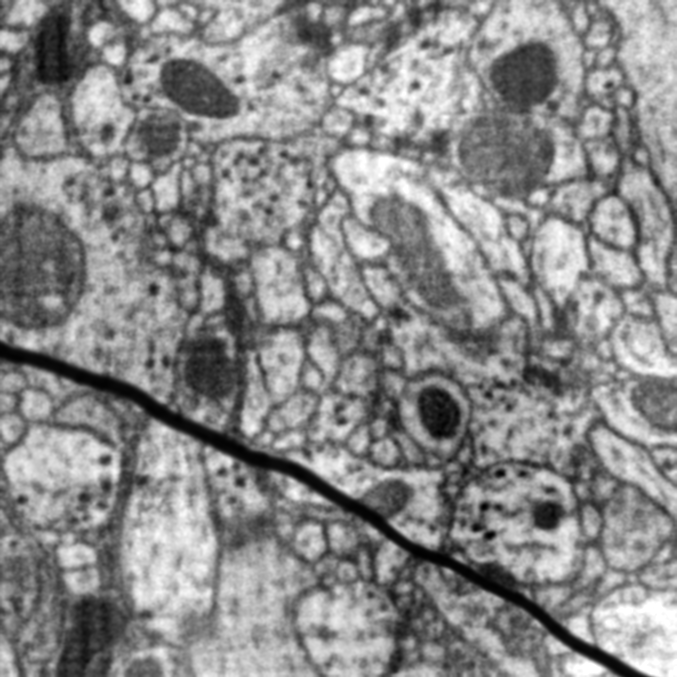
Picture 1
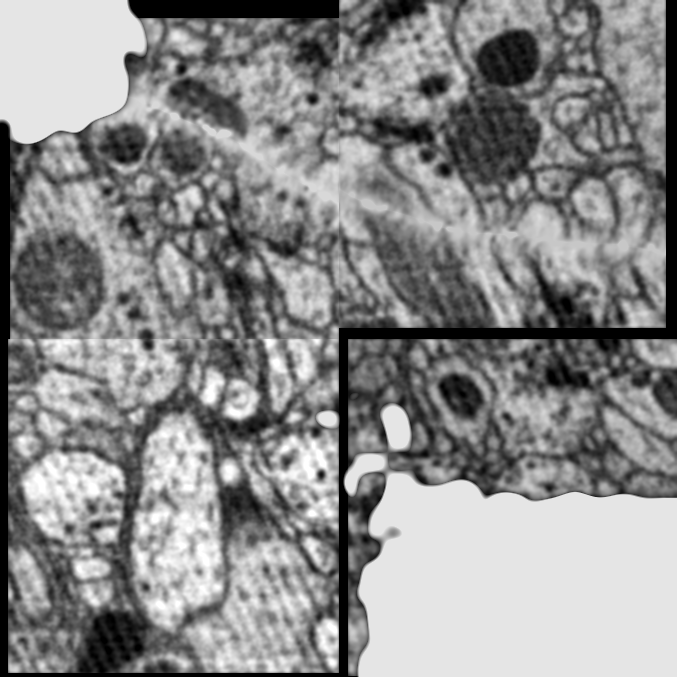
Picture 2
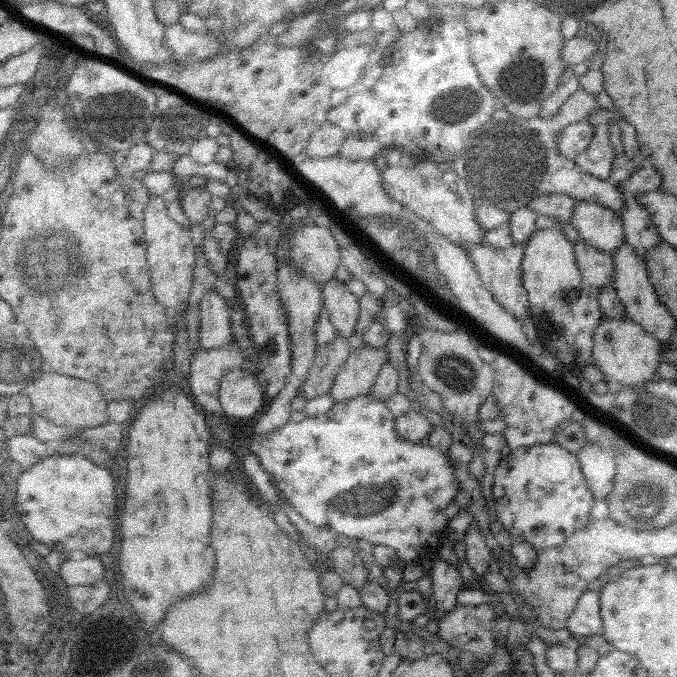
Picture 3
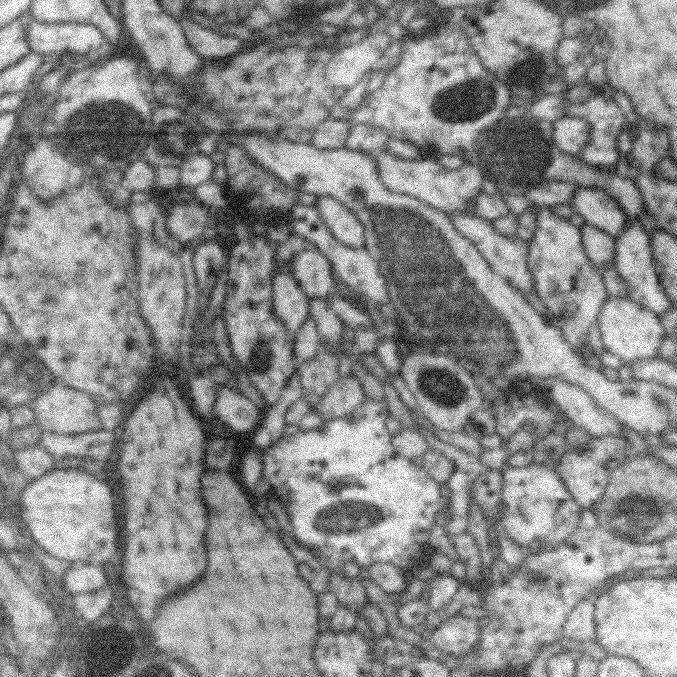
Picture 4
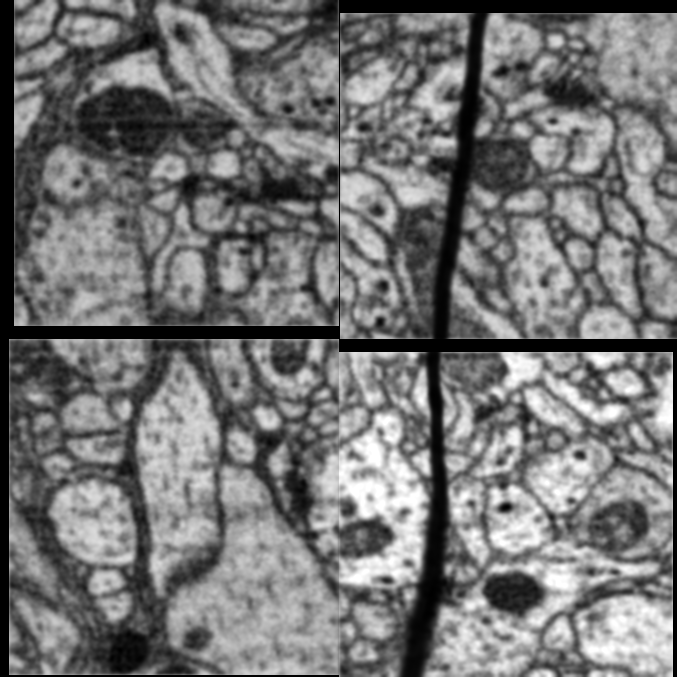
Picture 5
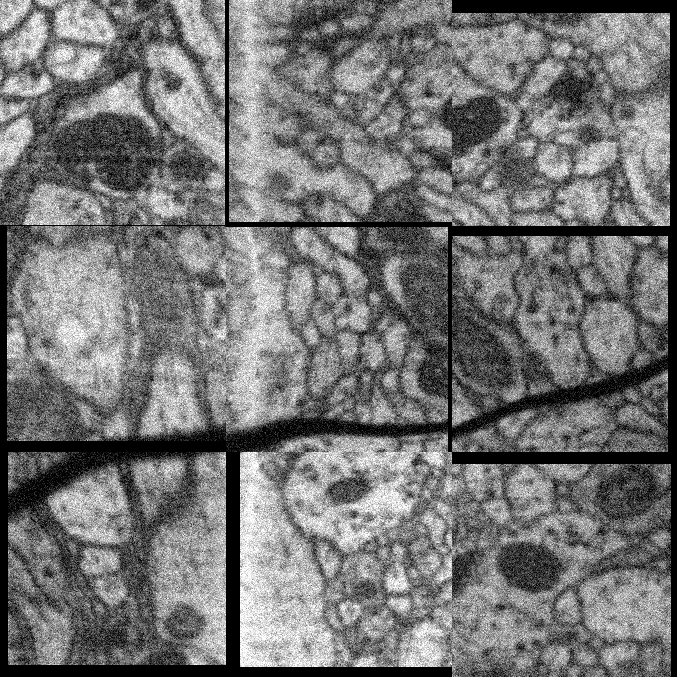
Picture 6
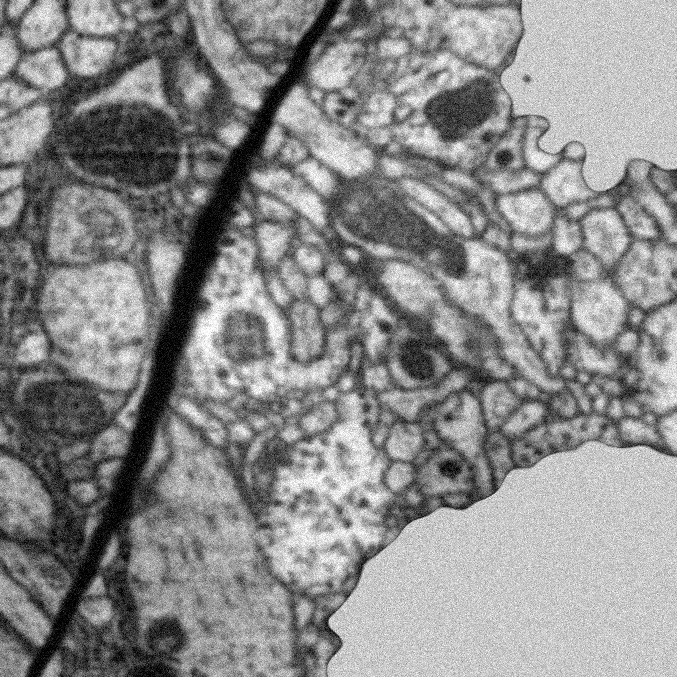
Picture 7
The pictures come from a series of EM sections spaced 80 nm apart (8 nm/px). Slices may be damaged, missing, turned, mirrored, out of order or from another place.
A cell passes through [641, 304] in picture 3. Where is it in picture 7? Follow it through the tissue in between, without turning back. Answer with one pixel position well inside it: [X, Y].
[606, 235]

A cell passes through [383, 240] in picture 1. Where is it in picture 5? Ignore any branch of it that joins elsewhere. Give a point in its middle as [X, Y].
[370, 243]

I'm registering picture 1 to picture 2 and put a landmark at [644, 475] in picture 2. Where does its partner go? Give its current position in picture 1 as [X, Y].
[623, 486]

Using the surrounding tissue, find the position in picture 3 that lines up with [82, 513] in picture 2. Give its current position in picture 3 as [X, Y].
[70, 511]

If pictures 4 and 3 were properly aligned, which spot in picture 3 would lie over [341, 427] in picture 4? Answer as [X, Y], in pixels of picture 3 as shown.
[350, 414]

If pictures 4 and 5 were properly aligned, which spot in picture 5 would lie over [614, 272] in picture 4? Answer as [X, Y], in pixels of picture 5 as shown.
[601, 282]

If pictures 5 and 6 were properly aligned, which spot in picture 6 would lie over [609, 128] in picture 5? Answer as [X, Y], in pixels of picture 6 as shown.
[615, 131]

